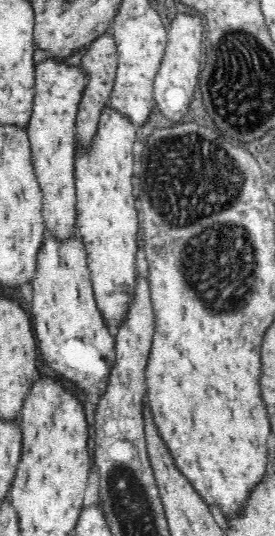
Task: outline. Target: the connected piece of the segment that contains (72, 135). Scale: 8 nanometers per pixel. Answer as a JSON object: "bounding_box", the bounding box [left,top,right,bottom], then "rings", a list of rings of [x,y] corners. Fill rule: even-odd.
{"bounding_box":[27,58,88,241],"rings":[[[45,58],[35,68],[34,104],[31,118],[27,128],[27,138],[30,140],[31,160],[40,189],[42,190],[43,218],[46,231],[58,241],[71,236],[76,228],[76,185],[75,185],[75,159],[76,159],[76,116],[80,101],[83,100],[83,91],[88,79],[84,70],[79,66],[79,72],[51,72],[51,60]]]}

